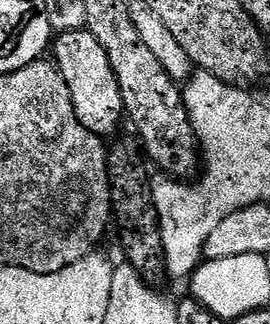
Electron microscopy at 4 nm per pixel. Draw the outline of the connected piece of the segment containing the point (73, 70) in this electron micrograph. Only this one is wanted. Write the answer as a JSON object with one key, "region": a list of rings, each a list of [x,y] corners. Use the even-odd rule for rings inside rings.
{"region":[[[81,31],[76,35],[65,35],[60,39],[62,41],[57,49],[55,64],[61,72],[65,86],[69,89],[75,115],[79,123],[87,127],[87,131],[91,131],[102,139],[110,139],[109,137],[116,135],[121,119],[123,121],[126,114],[123,95],[120,94],[116,73],[112,70],[107,52],[88,31]]]}

